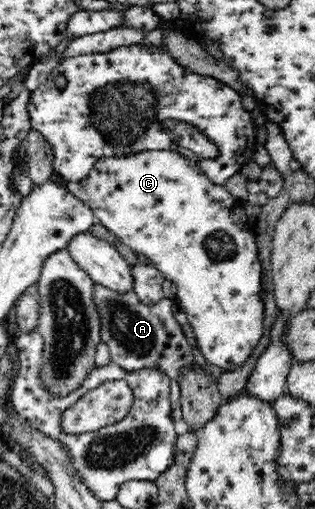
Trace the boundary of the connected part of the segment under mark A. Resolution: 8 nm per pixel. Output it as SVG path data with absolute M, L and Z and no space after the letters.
M98 283L94 285L94 306L100 314L101 341L109 349L112 363L126 368L127 372L156 368L168 375L171 379L169 398L174 424L176 424L176 429L181 430L184 422L178 379L192 368L195 362L193 347L175 319L173 313L175 302L175 300L163 298L155 305L148 306L140 302L134 291L123 295L102 287Z

